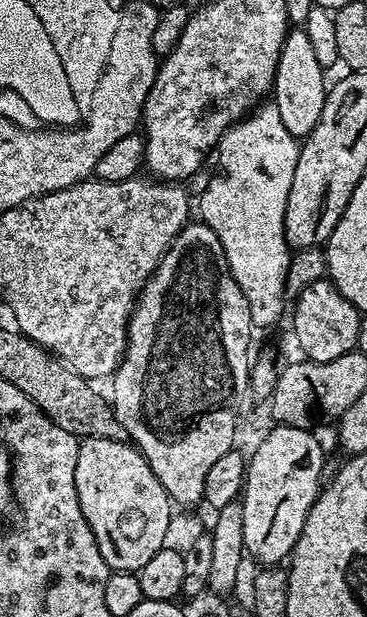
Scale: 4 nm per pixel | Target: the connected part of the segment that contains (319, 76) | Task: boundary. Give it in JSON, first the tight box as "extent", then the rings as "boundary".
{"extent":[272,30,328,138],"boundary":[[[304,30],[287,31],[274,75],[272,103],[276,110],[280,110],[280,122],[284,122],[288,134],[295,138],[305,138],[316,126],[316,122],[320,122],[328,91],[326,76],[327,73],[320,66],[320,62],[316,62],[316,53],[308,34]]]}

